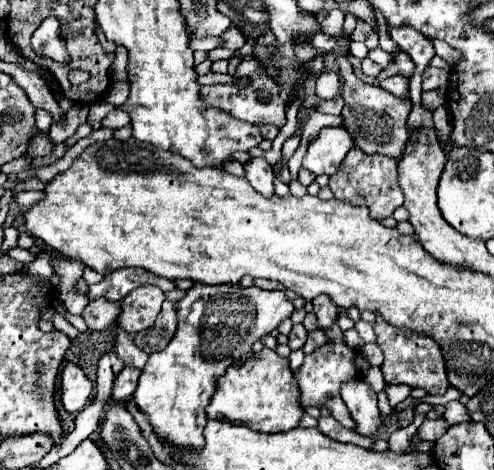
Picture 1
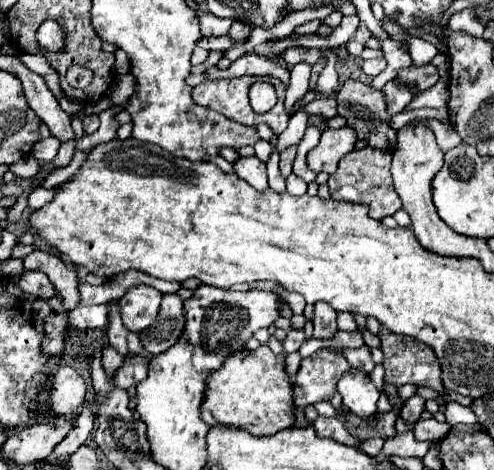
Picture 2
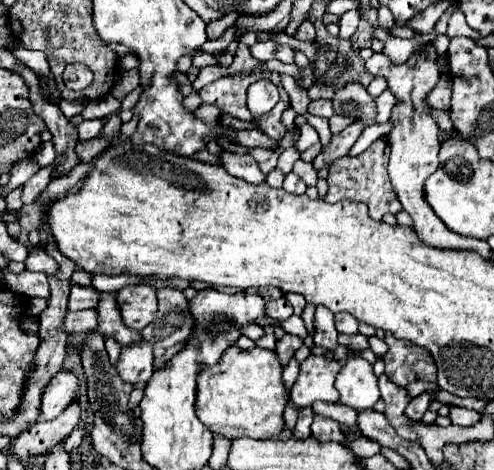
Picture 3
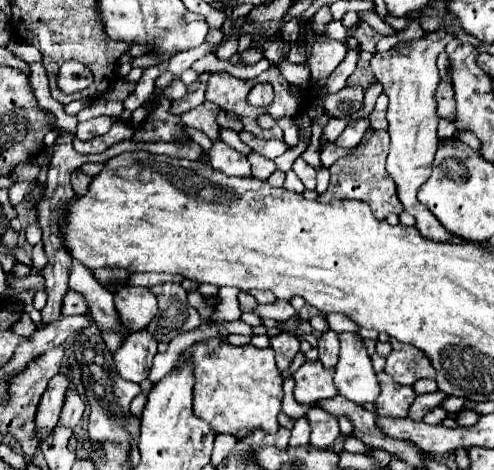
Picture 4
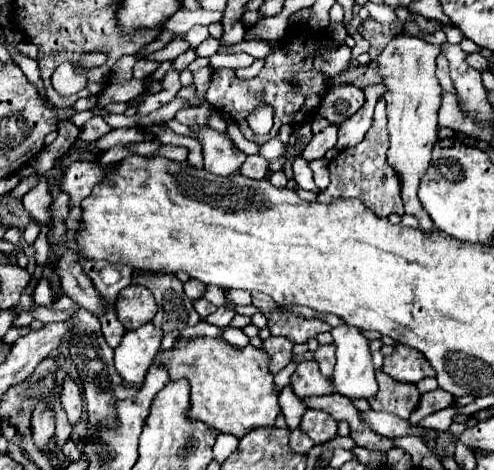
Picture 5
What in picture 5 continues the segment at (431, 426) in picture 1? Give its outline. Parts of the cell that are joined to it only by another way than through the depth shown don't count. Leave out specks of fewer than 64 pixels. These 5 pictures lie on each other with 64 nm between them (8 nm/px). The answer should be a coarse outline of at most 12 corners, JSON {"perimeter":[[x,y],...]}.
{"perimeter":[[376,370],[378,394],[368,398],[374,410],[404,420],[420,404],[412,382],[398,382]]}

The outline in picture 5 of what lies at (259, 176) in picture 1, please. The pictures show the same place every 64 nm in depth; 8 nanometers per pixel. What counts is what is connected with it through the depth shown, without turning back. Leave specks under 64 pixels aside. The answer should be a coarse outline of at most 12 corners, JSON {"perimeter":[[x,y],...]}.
{"perimeter":[[190,126],[202,144],[204,170],[236,174],[242,154],[224,132]]}

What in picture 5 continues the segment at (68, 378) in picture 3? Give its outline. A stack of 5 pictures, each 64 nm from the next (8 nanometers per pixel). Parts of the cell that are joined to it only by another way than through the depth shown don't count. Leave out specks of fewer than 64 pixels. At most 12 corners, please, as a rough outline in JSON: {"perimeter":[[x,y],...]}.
{"perimeter":[[36,404],[30,428],[38,450],[54,436],[54,416]]}

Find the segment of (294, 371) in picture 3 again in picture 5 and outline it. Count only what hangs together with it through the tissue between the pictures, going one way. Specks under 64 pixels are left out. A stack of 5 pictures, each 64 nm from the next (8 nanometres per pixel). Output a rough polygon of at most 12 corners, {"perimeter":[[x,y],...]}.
{"perimeter":[[286,386],[279,404],[287,427],[294,430],[306,406]]}

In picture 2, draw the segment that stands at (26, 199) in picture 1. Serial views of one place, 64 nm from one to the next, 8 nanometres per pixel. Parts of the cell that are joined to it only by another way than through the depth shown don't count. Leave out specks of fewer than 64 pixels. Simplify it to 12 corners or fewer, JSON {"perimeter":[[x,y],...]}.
{"perimeter":[[35,187],[28,196],[28,207],[39,209],[55,195],[54,188]]}

